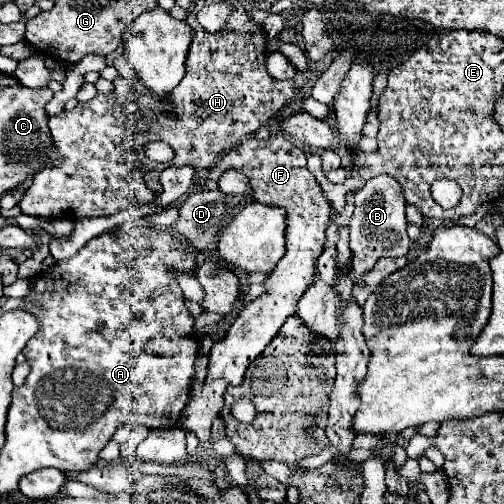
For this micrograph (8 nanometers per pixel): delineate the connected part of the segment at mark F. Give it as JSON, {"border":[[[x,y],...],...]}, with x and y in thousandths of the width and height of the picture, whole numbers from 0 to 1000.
{"border":[[[546,264],[530,280],[514,280],[506,272],[474,280],[466,292],[450,296],[435,312],[423,335],[415,335],[415,355],[431,359],[431,351],[438,351],[458,331],[478,335],[498,355],[502,391],[510,399],[569,415],[569,502],[558,510],[558,518],[526,558],[530,581],[482,609],[474,629],[450,657],[450,669],[442,677],[431,677],[415,700],[415,736],[399,780],[379,784],[359,823],[359,839],[371,843],[371,851],[387,855],[399,879],[419,871],[419,839],[435,827],[435,815],[442,808],[442,780],[450,776],[450,768],[478,764],[494,720],[538,681],[569,629],[585,621],[589,597],[597,593],[617,550],[629,538],[625,522],[641,498],[645,454],[657,442],[657,407],[641,391],[625,351],[609,335],[605,304],[585,296],[585,288],[562,268]]]}

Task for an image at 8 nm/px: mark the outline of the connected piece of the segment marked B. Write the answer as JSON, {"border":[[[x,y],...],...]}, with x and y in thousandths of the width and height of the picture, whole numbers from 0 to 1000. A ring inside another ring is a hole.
{"border":[[[768,347],[732,355],[724,371],[704,383],[704,419],[692,454],[696,454],[696,478],[692,478],[696,534],[700,534],[700,558],[708,565],[720,565],[724,542],[740,534],[748,514],[808,506],[815,474],[808,470],[804,395],[792,359]]]}

